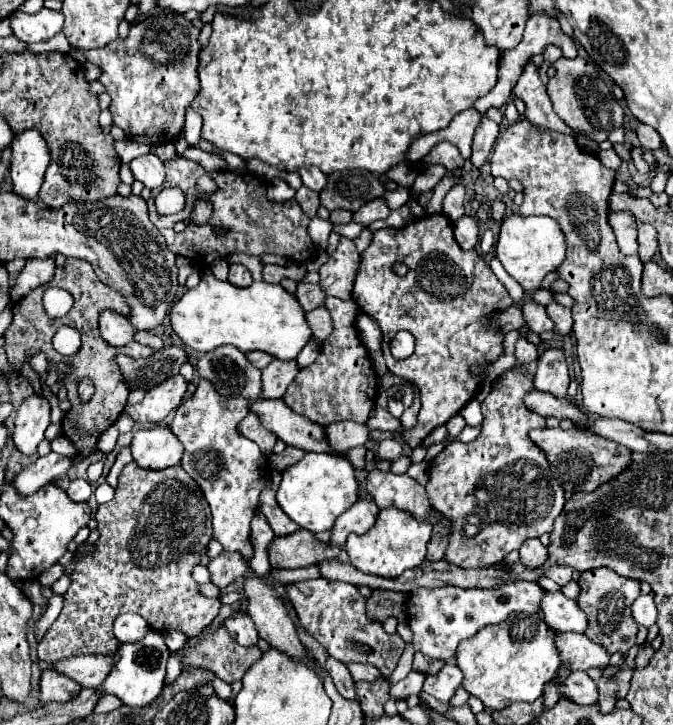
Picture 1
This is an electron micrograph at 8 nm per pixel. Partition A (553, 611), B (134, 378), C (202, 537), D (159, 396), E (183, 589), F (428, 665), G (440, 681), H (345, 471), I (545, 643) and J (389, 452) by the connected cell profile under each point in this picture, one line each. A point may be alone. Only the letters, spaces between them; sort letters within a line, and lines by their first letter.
A
B
C E
D
F
G
H
I
J

